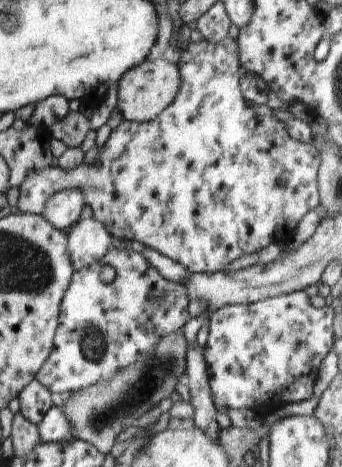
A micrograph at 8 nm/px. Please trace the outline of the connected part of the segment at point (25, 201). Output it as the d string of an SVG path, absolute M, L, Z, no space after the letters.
M229 35L222 42L212 43L204 38L198 42L188 41L179 59L179 90L174 101L167 105L160 114L147 122L131 122L122 120L120 125L111 131L110 137L103 147L99 149L96 159L90 164L82 162L73 170L66 171L58 166L44 166L41 170L29 171L20 185L20 195L17 202L18 209L22 214L36 214L44 209L46 200L53 193L66 190L83 191L84 205L92 209L92 218L103 223L111 233L111 237L140 241L142 245L155 249L158 253L164 254L172 261L181 263L189 273L200 272L211 274L217 271L224 271L228 263L240 259L248 253L258 253L271 243L276 242L281 247L288 241L292 241L292 234L298 222L304 214L319 205L319 189L317 186L317 171L320 158L317 147L312 143L304 143L292 139L287 134L285 123L276 118L267 105L249 104L243 96L239 86L240 78L244 71L239 62L239 49L235 39Z

